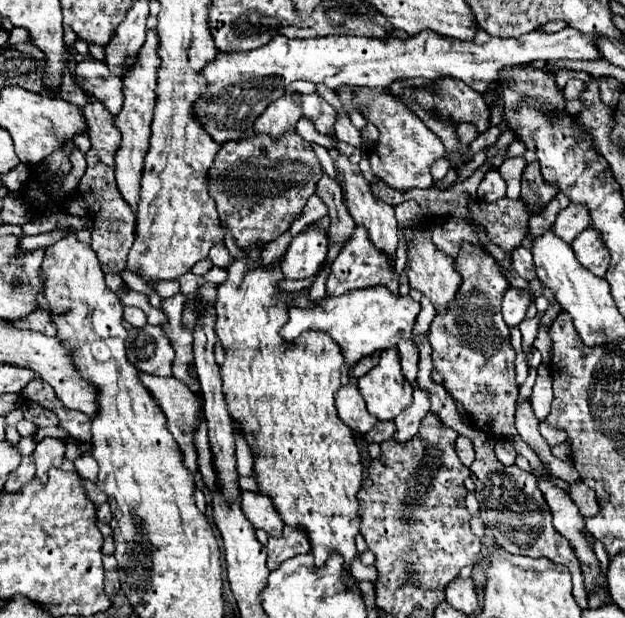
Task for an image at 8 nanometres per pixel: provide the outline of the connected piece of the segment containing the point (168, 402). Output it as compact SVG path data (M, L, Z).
M140 372L140 380L152 392L152 396L158 400L158 404L168 420L168 430L172 432L174 440L180 444L180 450L184 452L184 464L194 474L196 472L196 448L192 444L192 436L196 434L196 424L200 424L200 420L204 420L200 396L196 396L196 392L192 392L186 384L180 384L180 380L176 380L174 376L158 378L158 376L148 376L148 374Z

